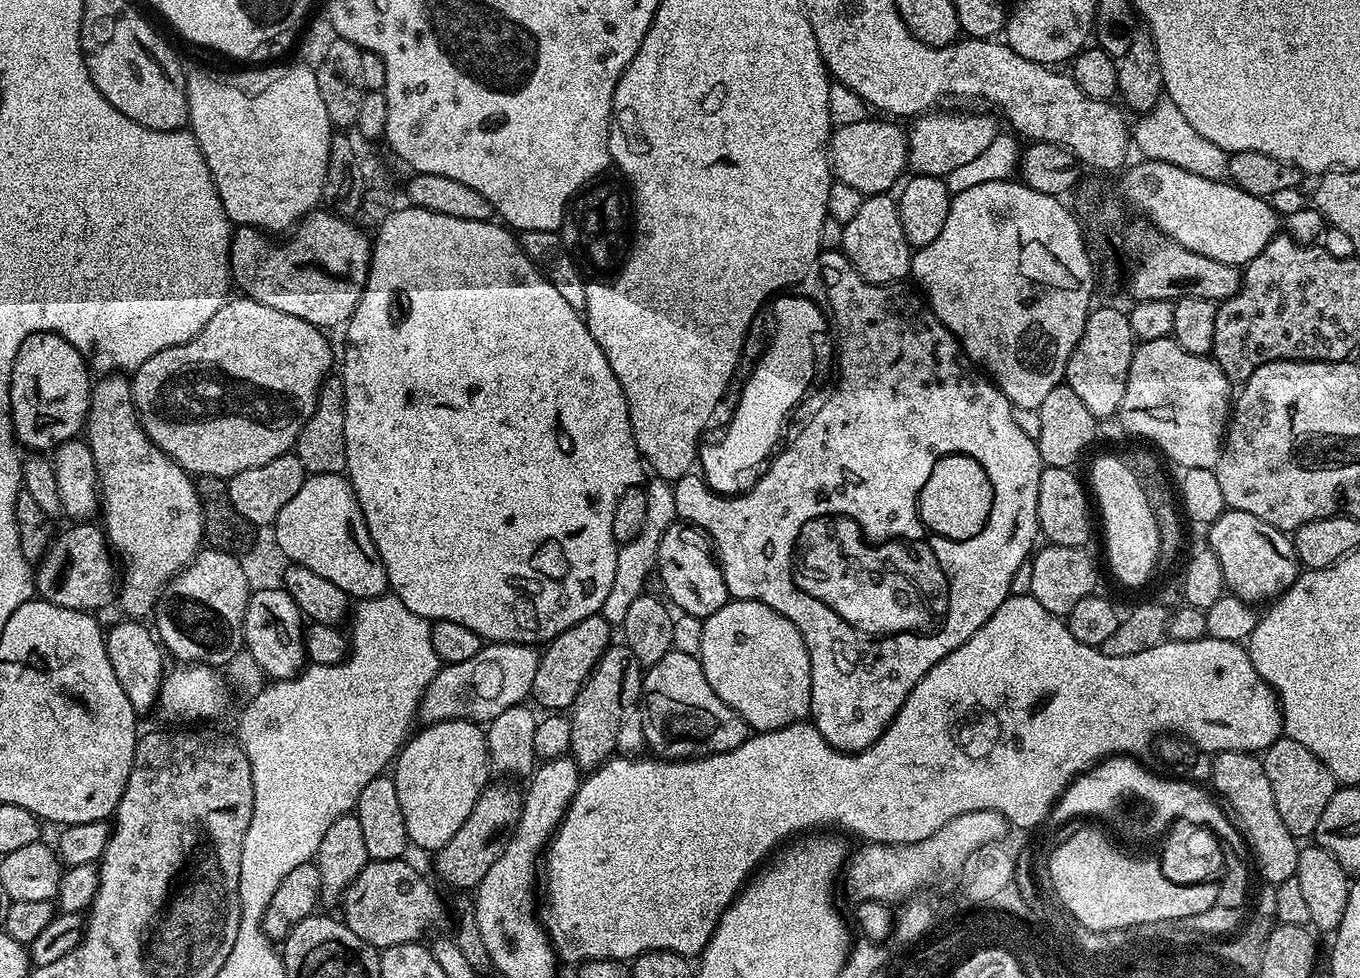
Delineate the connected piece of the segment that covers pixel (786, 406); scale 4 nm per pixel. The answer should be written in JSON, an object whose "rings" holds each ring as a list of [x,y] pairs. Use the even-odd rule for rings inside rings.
{"rings":[[[792,294],[773,299],[774,332],[770,344],[749,376],[721,442],[699,445],[699,471],[708,487],[720,495],[737,495],[756,483],[757,475],[747,473],[758,465],[761,467],[771,457],[790,410],[801,400],[814,378],[814,338],[825,332],[828,320],[825,311],[823,314],[810,299],[788,295]]]}

